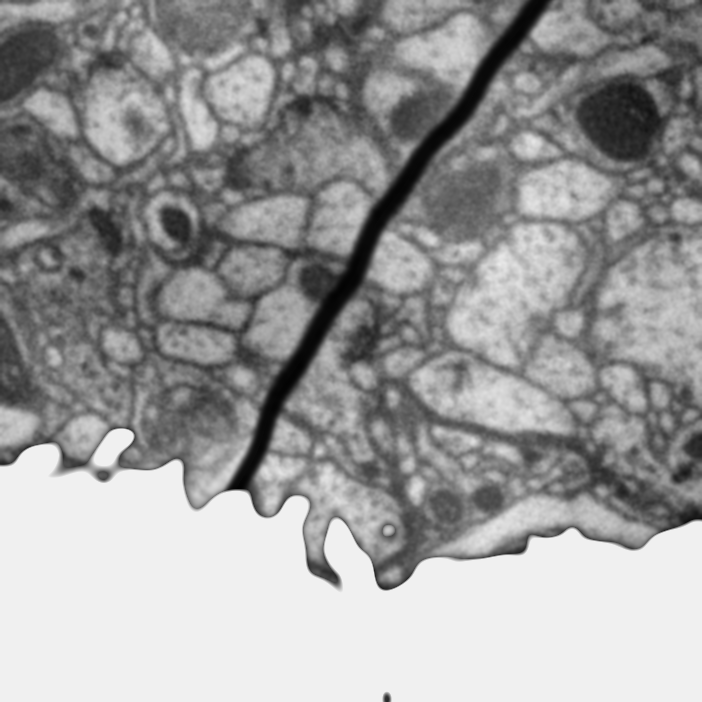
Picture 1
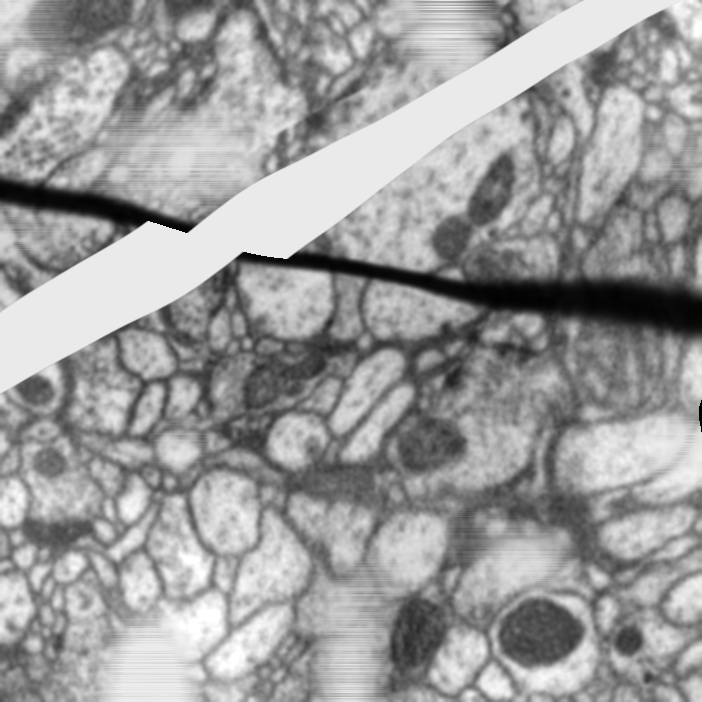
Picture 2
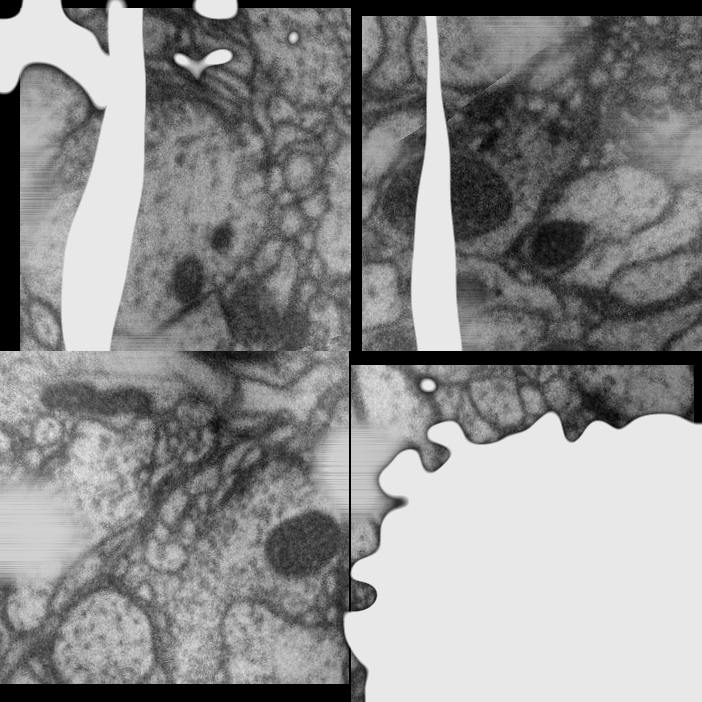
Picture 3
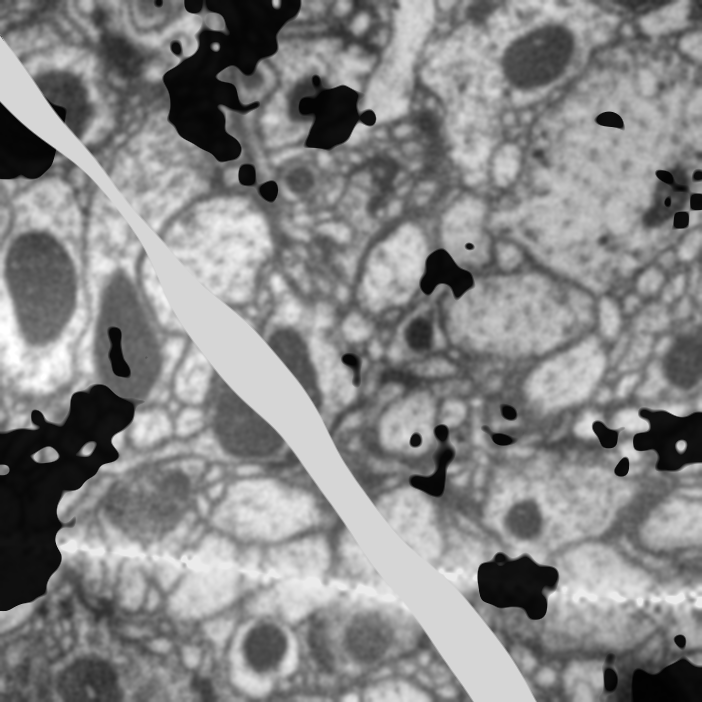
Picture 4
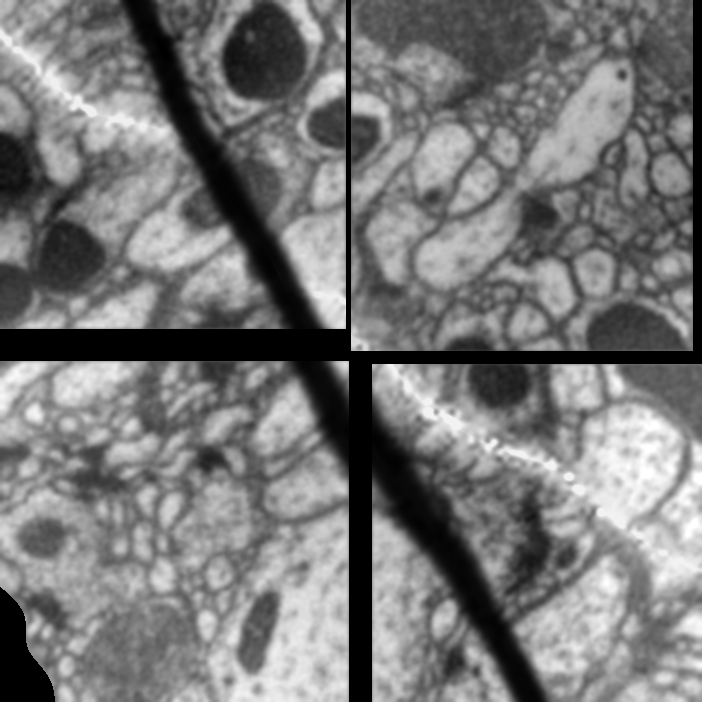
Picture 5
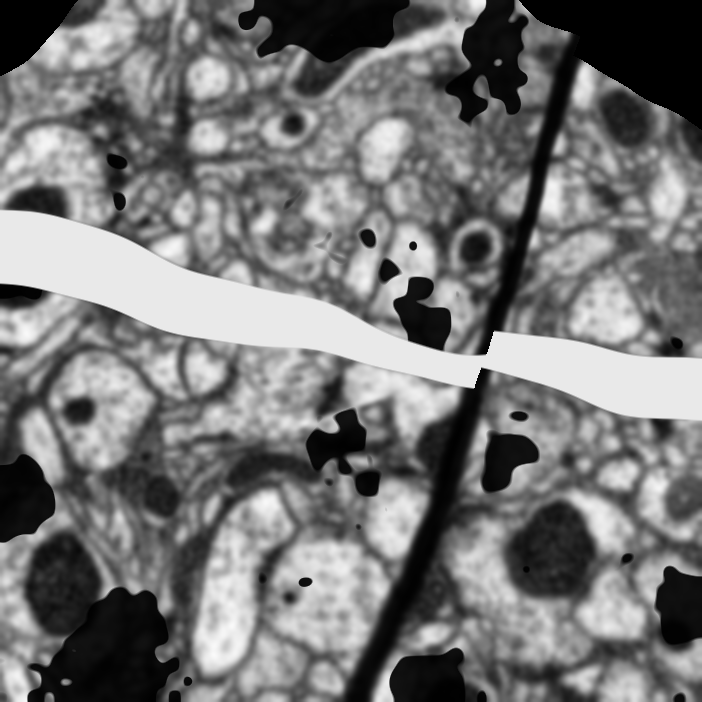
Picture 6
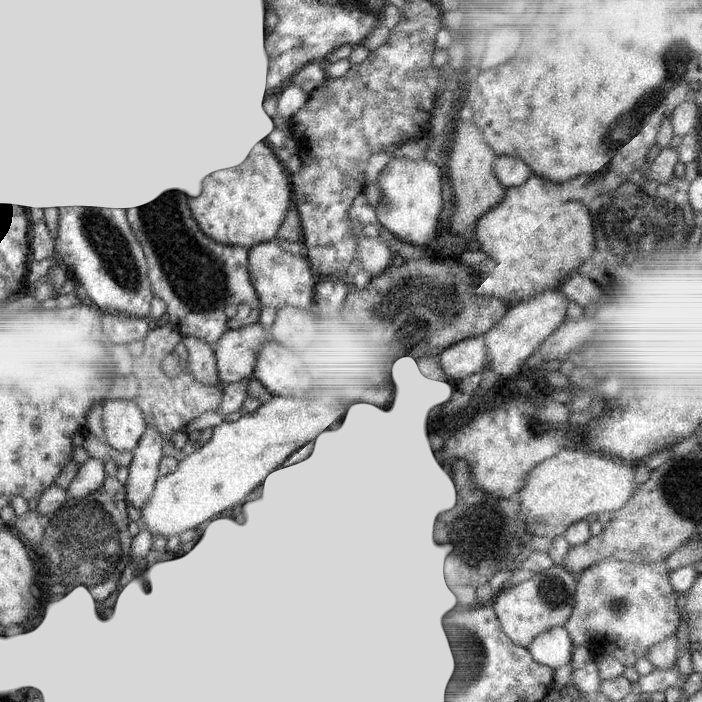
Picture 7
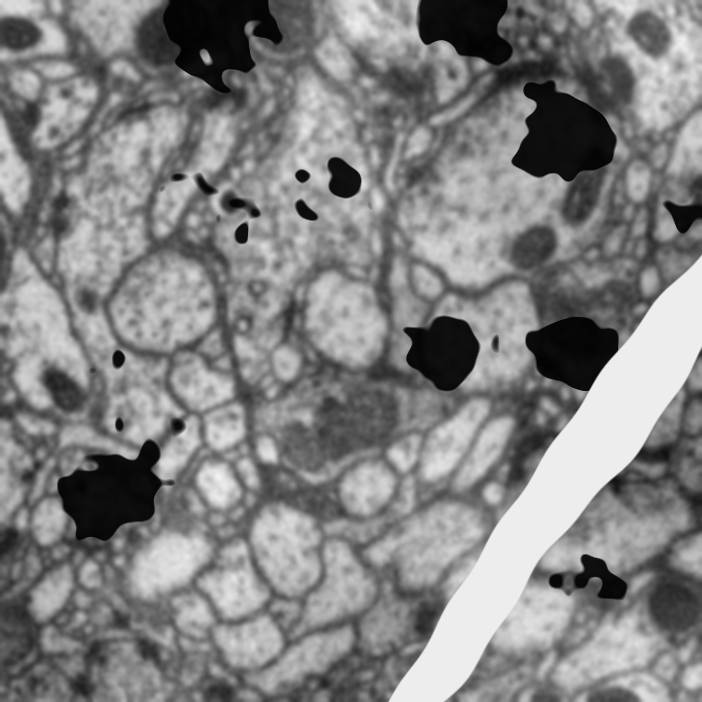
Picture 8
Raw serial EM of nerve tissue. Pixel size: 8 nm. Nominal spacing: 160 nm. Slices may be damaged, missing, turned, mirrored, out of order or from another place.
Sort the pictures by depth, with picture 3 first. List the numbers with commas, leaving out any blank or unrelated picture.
3, 2, 8, 7, 5, 4, 1, 6

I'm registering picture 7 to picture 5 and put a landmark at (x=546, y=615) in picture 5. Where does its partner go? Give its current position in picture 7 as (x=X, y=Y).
(x=329, y=40)

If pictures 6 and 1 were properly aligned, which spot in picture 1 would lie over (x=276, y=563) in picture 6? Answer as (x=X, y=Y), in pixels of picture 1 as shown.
(x=480, y=378)

